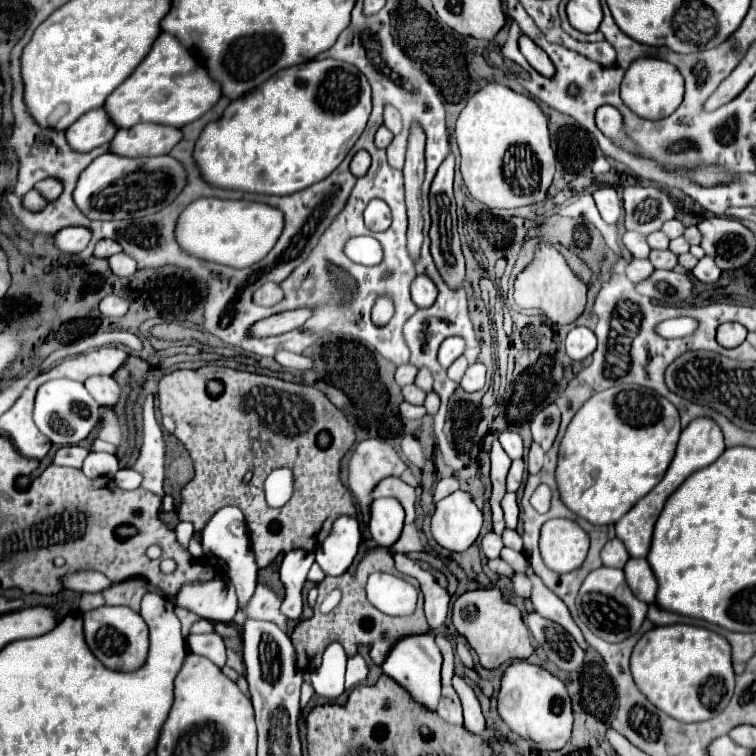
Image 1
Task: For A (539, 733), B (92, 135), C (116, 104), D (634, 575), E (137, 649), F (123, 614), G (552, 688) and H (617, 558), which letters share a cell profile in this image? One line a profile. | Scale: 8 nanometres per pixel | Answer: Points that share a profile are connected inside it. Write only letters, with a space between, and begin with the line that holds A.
A G
B
C
D
E F
H

